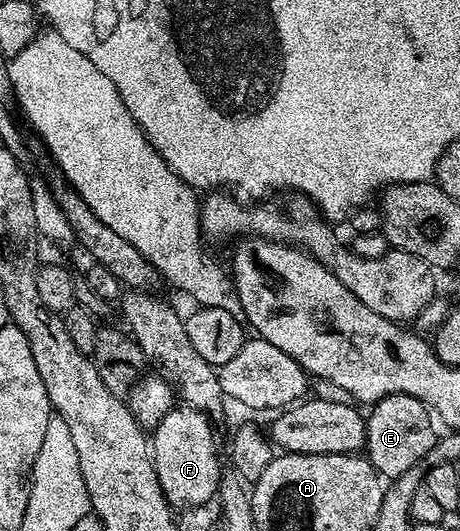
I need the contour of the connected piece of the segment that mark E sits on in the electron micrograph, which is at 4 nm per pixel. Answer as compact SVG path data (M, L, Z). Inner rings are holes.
M393 394L373 403L365 415L365 457L383 479L393 480L408 471L424 456L436 441L435 419L431 411L420 400L407 394Z

